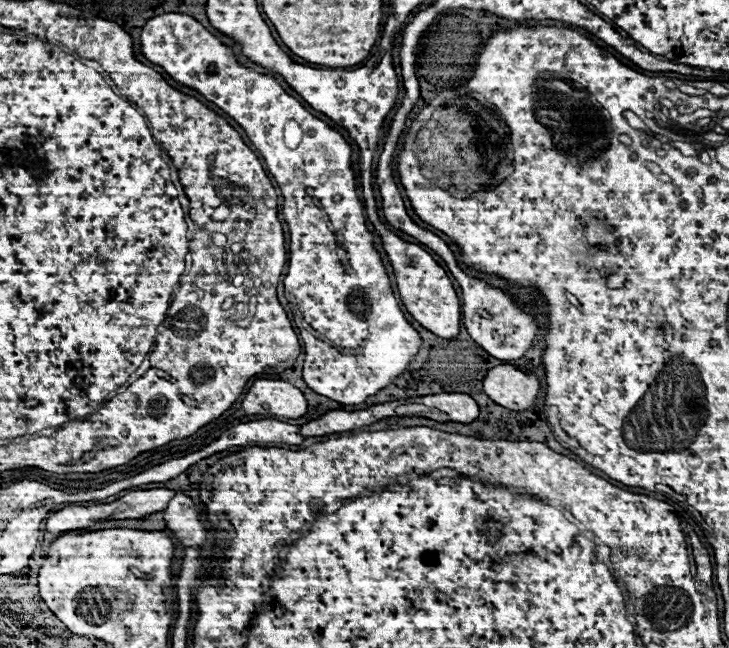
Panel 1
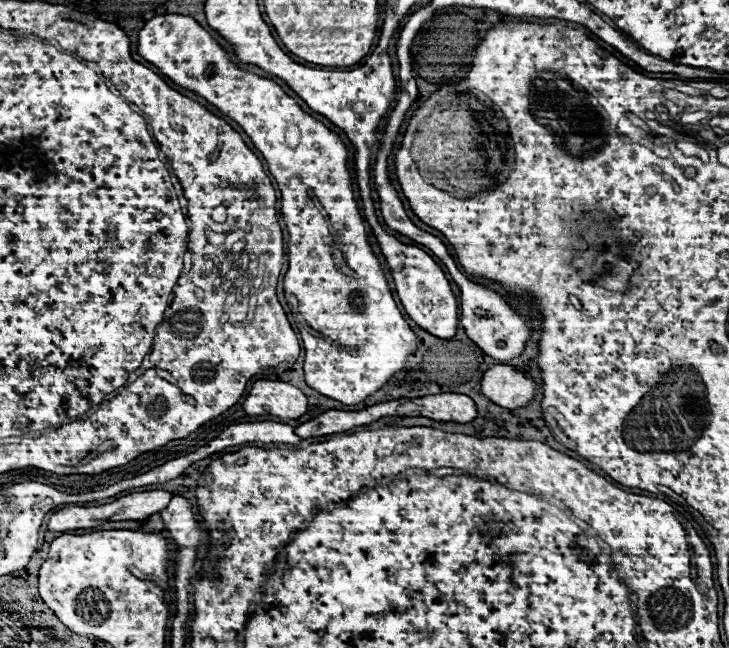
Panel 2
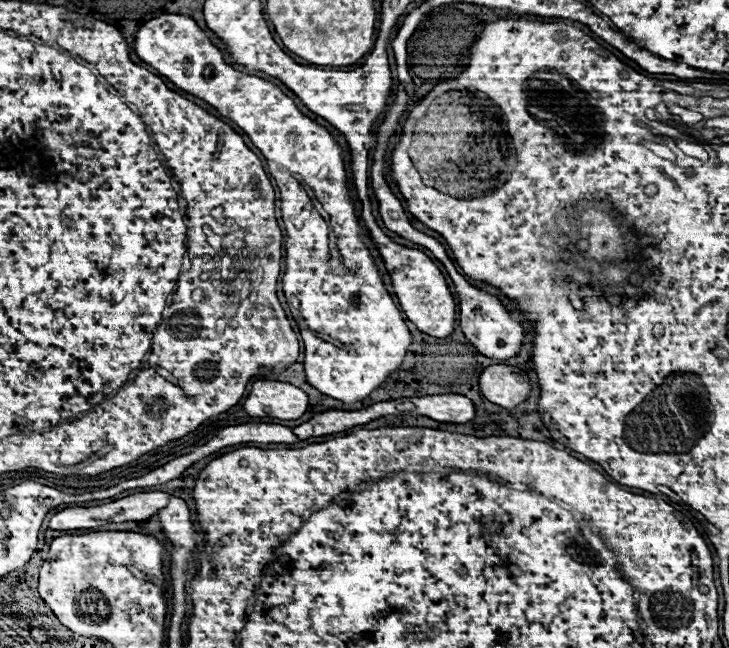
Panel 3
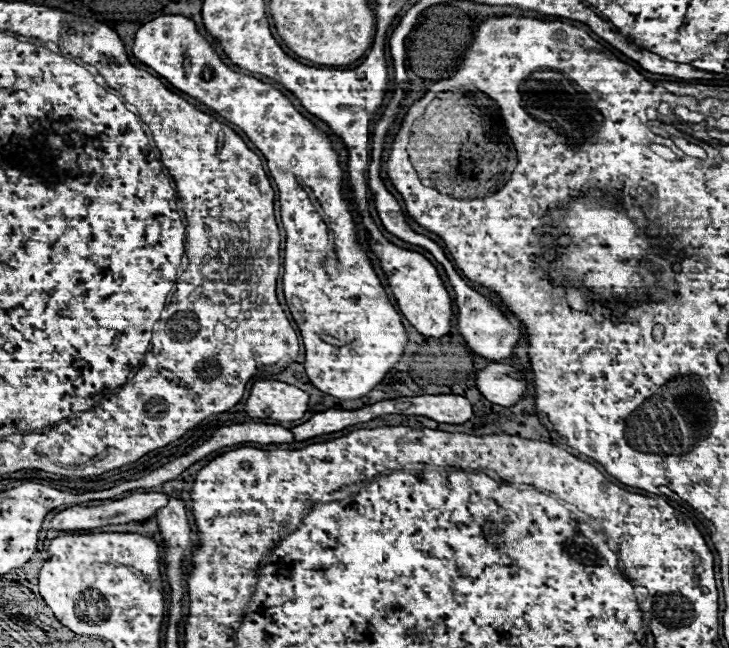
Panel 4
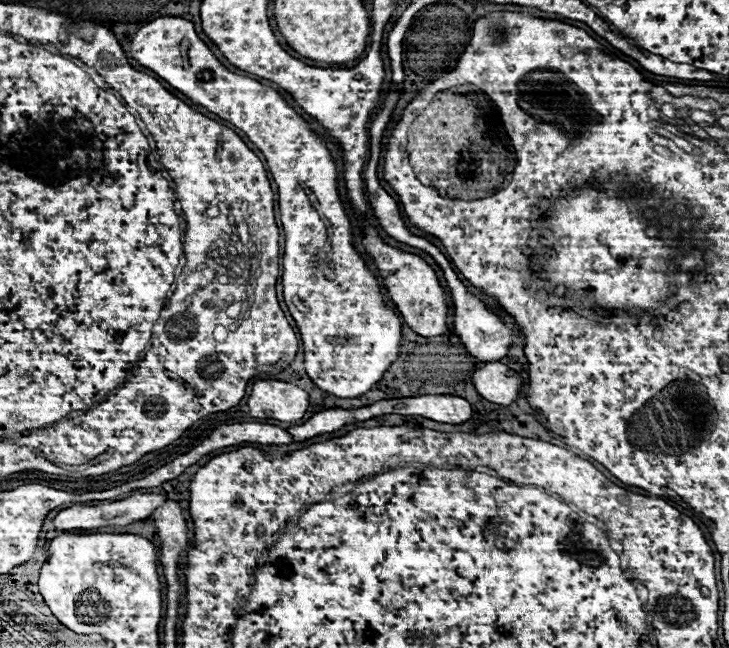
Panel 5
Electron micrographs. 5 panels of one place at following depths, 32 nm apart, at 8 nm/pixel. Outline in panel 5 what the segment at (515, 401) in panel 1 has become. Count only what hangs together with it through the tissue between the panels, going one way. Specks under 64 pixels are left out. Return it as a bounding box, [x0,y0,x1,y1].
[472,362,524,406]

